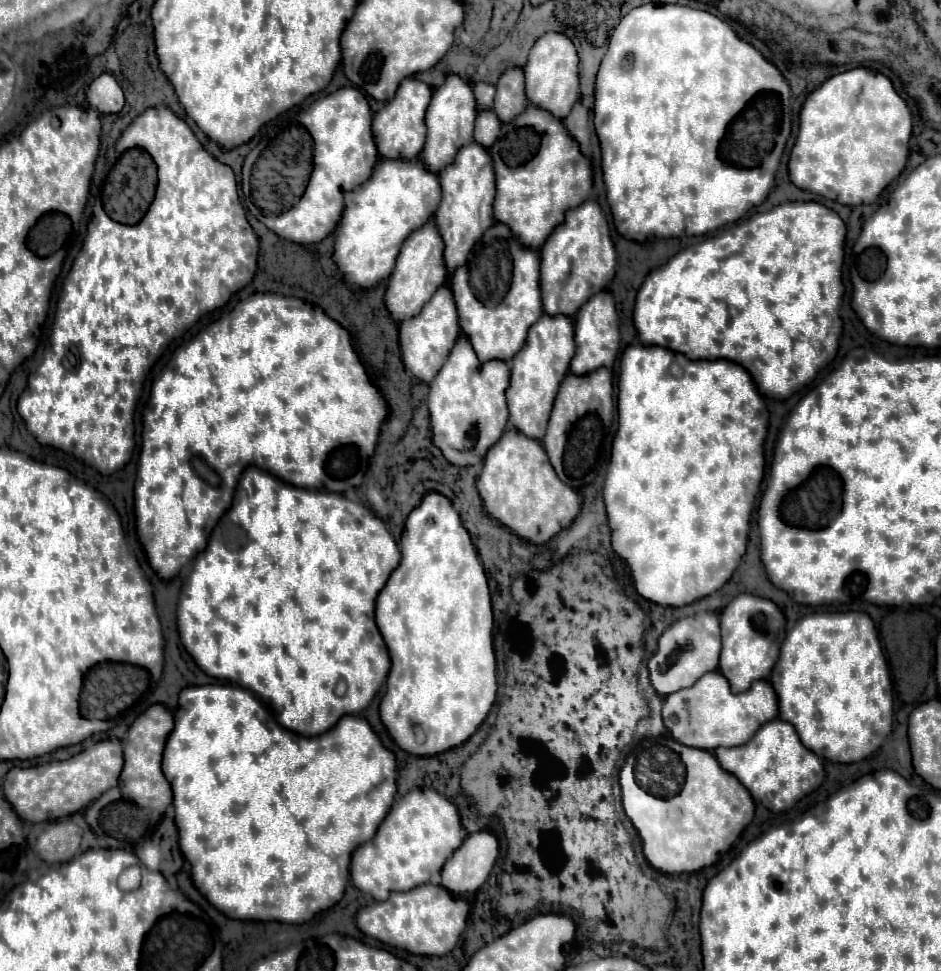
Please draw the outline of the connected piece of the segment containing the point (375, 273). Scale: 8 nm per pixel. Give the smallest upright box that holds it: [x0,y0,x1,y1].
[334,159,440,287]

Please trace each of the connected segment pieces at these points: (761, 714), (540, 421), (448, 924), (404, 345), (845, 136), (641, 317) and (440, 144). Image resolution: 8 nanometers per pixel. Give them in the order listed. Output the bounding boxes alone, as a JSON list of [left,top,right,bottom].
[[662,671,778,751],[508,313,576,439],[356,883,470,955],[400,285,460,383],[790,67,912,205],[634,201,846,399],[420,73,476,171]]

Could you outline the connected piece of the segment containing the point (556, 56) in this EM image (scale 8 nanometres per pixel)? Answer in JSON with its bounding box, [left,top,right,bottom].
[524,33,580,119]

